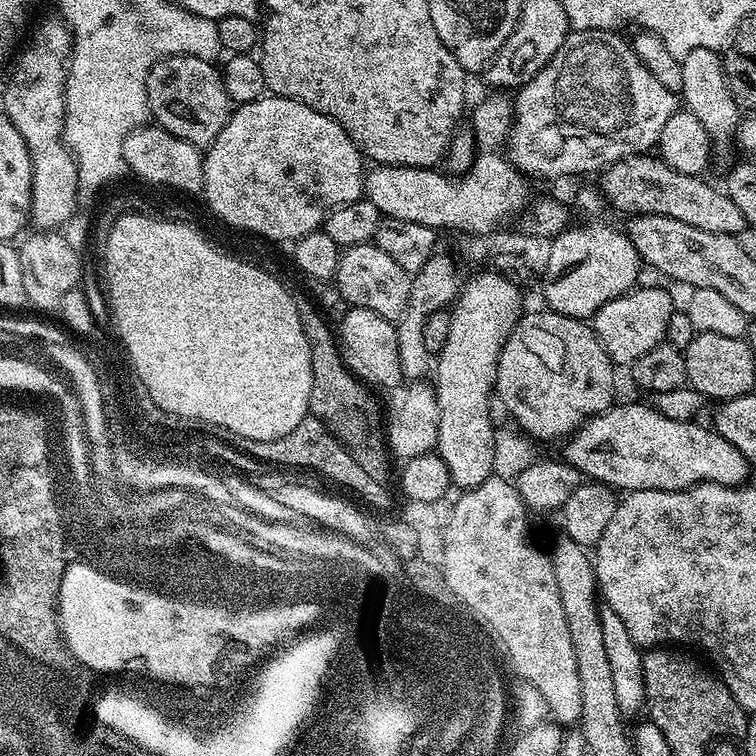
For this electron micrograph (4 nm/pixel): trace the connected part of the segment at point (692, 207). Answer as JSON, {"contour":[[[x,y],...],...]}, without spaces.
{"contour":[[[643,154],[635,156],[626,156],[620,161],[614,162],[608,168],[599,173],[598,191],[612,208],[617,208],[620,212],[625,212],[628,218],[634,216],[665,216],[666,218],[678,218],[678,222],[686,222],[686,226],[694,226],[698,230],[710,230],[718,234],[739,237],[740,231],[746,228],[742,210],[734,206],[727,191],[715,188],[712,184],[704,181],[703,175],[687,176],[678,170],[674,170],[663,160],[652,154]]]}

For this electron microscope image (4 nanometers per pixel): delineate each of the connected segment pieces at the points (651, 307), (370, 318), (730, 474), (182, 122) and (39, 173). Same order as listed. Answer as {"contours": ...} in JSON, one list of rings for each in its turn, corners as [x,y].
{"contours":[[[[637,286],[606,302],[606,306],[602,306],[591,317],[590,323],[613,365],[631,366],[638,358],[642,358],[642,354],[646,354],[646,350],[654,350],[654,346],[662,343],[666,334],[666,322],[670,322],[673,311],[672,296],[666,289]]],[[[365,308],[347,309],[348,313],[340,320],[338,343],[341,358],[349,371],[364,384],[377,388],[396,388],[402,384],[402,358],[398,358],[398,334],[393,321],[374,314],[374,310]]],[[[613,403],[611,408],[599,416],[590,417],[583,426],[567,437],[563,445],[562,459],[579,470],[581,477],[592,482],[607,484],[621,493],[634,490],[682,490],[693,488],[695,484],[721,484],[722,486],[740,486],[750,471],[748,459],[734,445],[712,431],[711,427],[696,424],[692,420],[674,422],[666,418],[649,403],[620,404]]],[[[163,56],[146,78],[151,119],[174,138],[182,138],[182,142],[190,142],[201,150],[222,134],[222,126],[226,126],[234,111],[221,69],[216,67],[211,60],[193,56]]],[[[53,14],[36,28],[28,49],[15,57],[16,69],[4,88],[2,112],[25,139],[33,164],[30,220],[40,230],[56,230],[76,212],[80,173],[64,142],[64,88],[72,58],[72,29]]]]}

